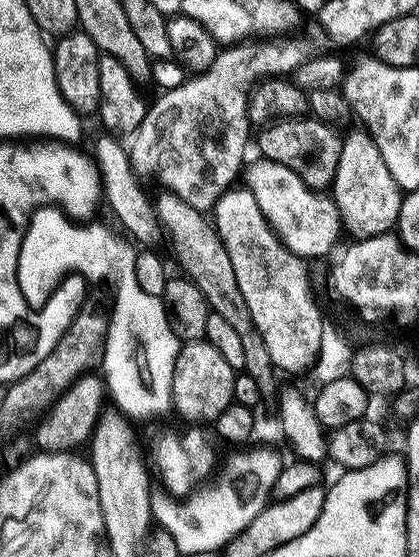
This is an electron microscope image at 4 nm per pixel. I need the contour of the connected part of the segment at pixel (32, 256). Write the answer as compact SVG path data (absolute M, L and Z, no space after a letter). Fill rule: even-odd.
M50 214L50 228L48 228L48 246L32 246L32 248L20 248L18 257L18 283L20 292L31 310L43 310L50 294L55 291L63 278L68 273L77 273L89 285L114 281L112 290L112 310L106 320L105 348L100 363L103 372L103 381L113 405L119 413L126 417L148 418L170 410L173 401L171 392L172 380L175 374L175 361L178 358L181 343L172 332L170 319L166 314L165 303L154 295L146 294L136 280L135 260L137 249L135 245L125 237L116 238L115 234L102 224L90 224L88 226L74 226L69 216Z

